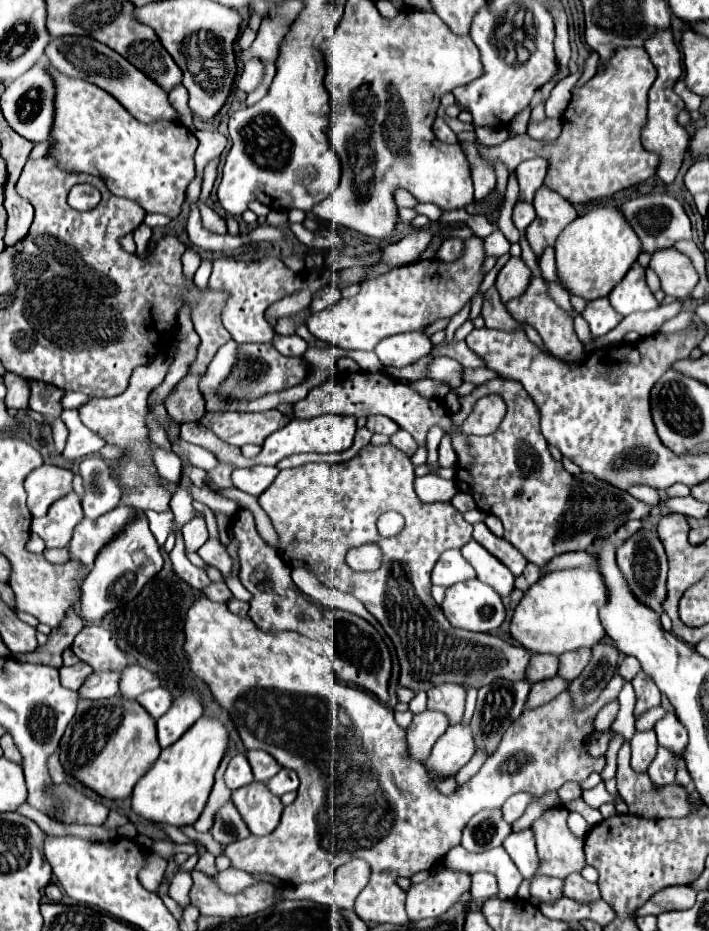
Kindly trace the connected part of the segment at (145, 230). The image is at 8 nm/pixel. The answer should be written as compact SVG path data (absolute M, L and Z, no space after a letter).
M140 225L136 231L134 231L134 241L136 241L136 247L138 247L138 255L144 255L146 253L146 247L148 247L148 241L152 237L152 229L148 225Z

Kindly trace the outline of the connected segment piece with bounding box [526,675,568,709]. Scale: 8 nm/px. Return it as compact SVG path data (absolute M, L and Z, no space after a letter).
M554 677L554 679L546 679L546 681L538 681L532 685L528 701L526 701L526 709L536 709L548 701L552 701L556 695L560 695L564 689L568 689L568 683L562 677Z

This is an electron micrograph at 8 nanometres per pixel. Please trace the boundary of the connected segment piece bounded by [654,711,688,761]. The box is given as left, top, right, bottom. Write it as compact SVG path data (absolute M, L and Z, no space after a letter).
M670 711L662 721L656 723L654 727L656 735L658 735L658 743L660 747L672 751L680 761L684 757L684 747L688 743L688 735L684 731L684 725L678 721L678 717Z

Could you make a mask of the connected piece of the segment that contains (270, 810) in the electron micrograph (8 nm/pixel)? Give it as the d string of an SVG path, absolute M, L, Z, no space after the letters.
M258 781L232 791L232 803L238 807L236 811L240 811L244 823L248 823L248 831L256 837L272 833L284 809L280 797L272 795L266 783Z

